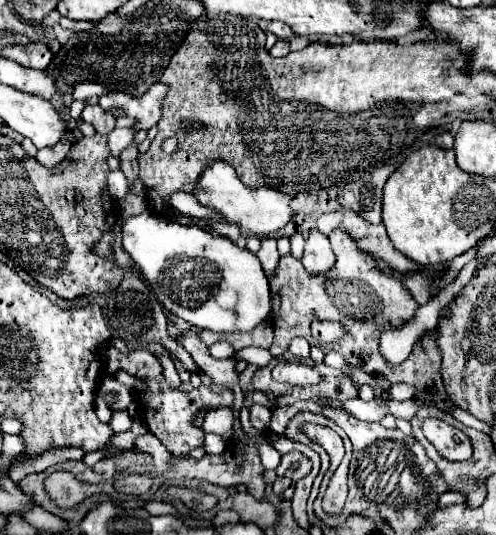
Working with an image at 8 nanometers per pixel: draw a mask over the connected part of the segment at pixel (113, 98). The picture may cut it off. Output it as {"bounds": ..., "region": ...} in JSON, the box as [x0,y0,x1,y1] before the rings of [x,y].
{"bounds":[98,84,166,130],"region":[[[154,84],[146,94],[142,96],[130,96],[126,92],[110,90],[108,94],[102,94],[98,98],[98,104],[104,110],[122,110],[126,116],[136,118],[138,122],[134,124],[132,130],[148,130],[160,120],[160,104],[166,94],[166,84]]]}

